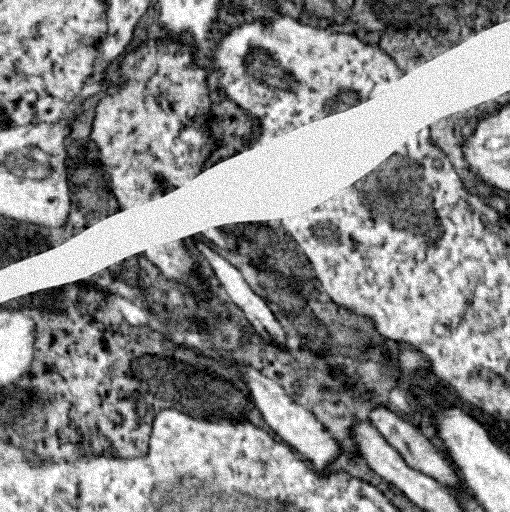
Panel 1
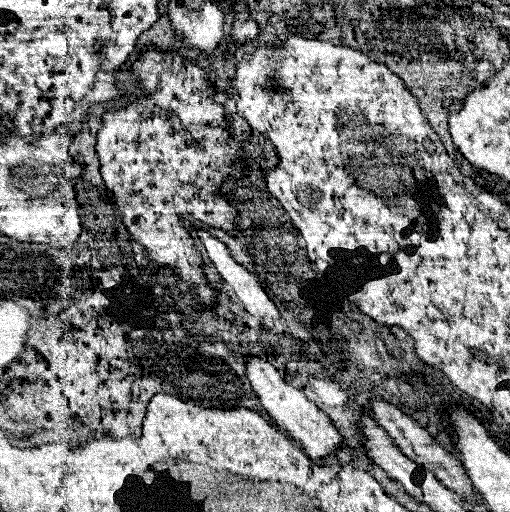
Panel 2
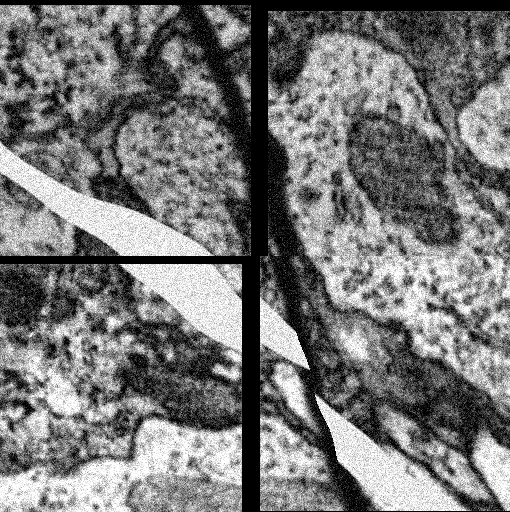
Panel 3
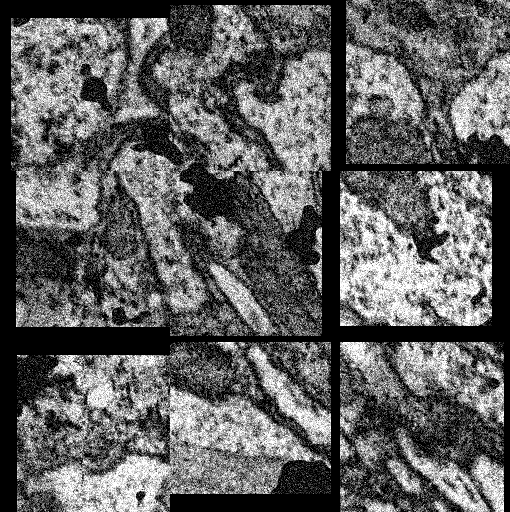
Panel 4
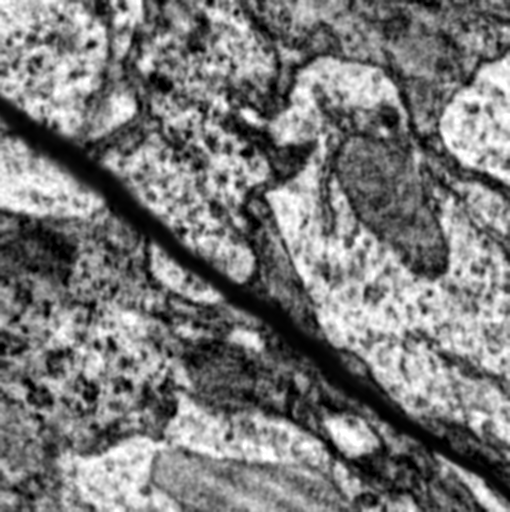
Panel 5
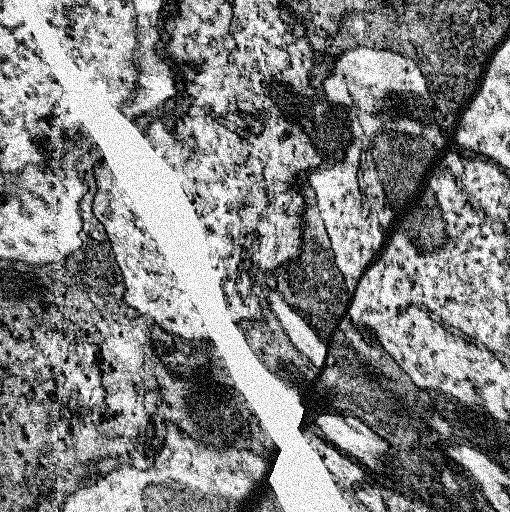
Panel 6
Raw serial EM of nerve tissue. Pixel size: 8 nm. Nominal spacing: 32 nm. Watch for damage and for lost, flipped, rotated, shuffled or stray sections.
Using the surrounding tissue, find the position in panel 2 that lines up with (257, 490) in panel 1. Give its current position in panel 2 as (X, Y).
(250, 474)

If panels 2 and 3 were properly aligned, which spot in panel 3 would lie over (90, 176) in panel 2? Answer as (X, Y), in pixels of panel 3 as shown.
(107, 167)

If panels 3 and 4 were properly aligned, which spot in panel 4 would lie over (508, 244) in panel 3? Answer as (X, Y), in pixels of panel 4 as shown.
(478, 228)

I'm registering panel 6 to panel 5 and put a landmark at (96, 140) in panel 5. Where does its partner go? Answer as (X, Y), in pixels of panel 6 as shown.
(136, 111)

